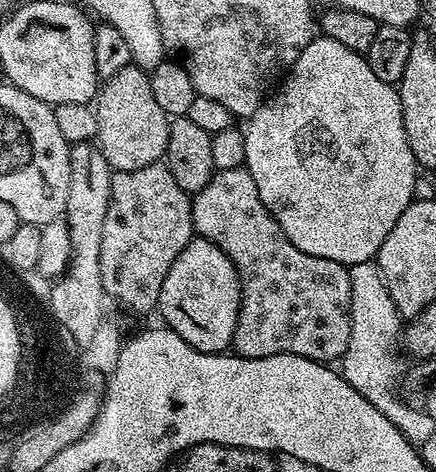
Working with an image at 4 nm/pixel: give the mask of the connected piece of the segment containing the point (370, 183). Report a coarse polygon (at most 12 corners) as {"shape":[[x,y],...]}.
{"shape":[[325,35],[244,125],[284,235],[377,258],[420,166],[402,101]]}

